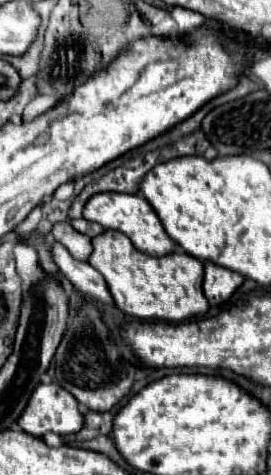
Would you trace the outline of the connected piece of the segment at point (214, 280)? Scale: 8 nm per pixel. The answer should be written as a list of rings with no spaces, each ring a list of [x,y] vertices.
[[[205,263],[205,279],[203,279],[203,291],[207,301],[217,307],[231,299],[231,295],[241,287],[243,277],[235,271],[215,267],[213,263]]]

